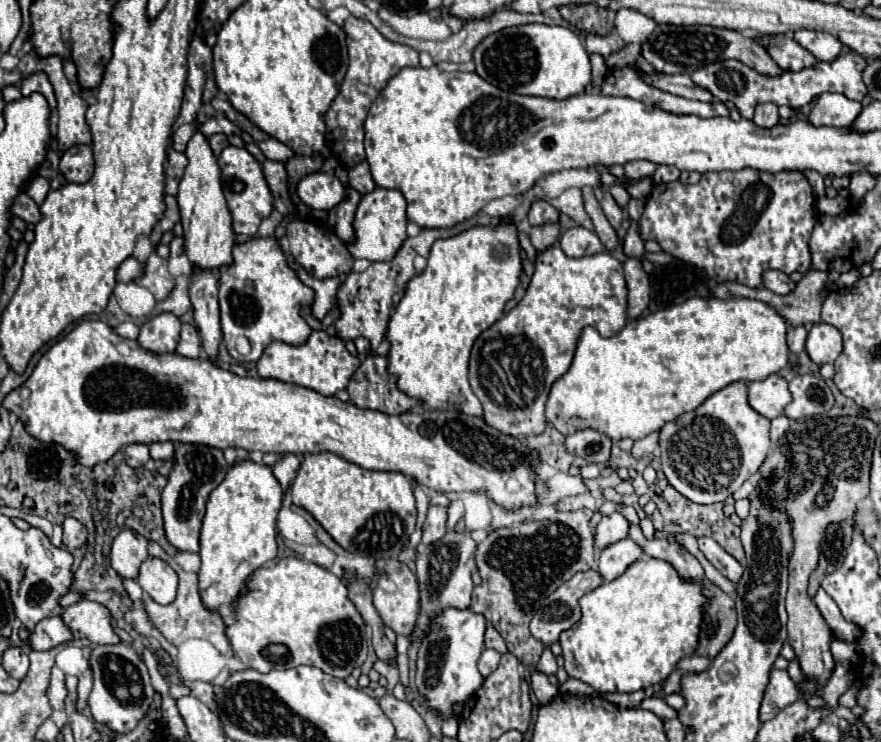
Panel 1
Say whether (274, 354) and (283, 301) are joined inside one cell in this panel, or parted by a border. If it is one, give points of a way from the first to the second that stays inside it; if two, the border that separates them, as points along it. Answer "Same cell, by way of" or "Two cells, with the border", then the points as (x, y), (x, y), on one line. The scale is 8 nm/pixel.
Two cells, with the border (254, 364), (259, 360), (267, 345), (270, 345), (273, 341), (300, 345), (307, 341), (314, 328)

